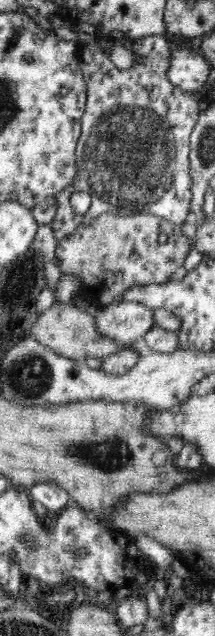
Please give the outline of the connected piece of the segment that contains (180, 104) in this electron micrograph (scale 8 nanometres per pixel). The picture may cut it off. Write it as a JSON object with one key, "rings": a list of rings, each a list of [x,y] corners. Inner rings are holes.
{"rings":[[[125,35],[124,47],[130,49],[134,57],[134,65],[128,70],[120,70],[114,66],[114,63],[110,60],[110,49],[112,49],[112,43],[110,42],[110,36],[97,36],[91,43],[80,43],[77,47],[78,68],[82,74],[86,90],[87,99],[85,103],[85,112],[81,119],[80,137],[75,151],[76,158],[76,174],[73,177],[73,181],[63,190],[57,193],[56,203],[58,203],[58,209],[56,209],[56,217],[50,223],[52,229],[54,229],[54,237],[57,241],[65,239],[66,235],[72,232],[72,229],[76,228],[78,224],[86,224],[92,220],[93,217],[100,216],[101,214],[116,214],[120,216],[126,216],[128,214],[150,214],[157,218],[161,216],[162,219],[175,225],[183,225],[191,213],[192,203],[192,179],[189,168],[188,153],[189,153],[189,139],[191,136],[192,127],[196,123],[199,115],[198,99],[196,99],[196,93],[192,91],[184,91],[179,87],[176,87],[167,76],[168,67],[170,67],[170,60],[168,59],[168,44],[170,42],[169,37],[165,35],[142,35],[142,36],[130,36]],[[76,191],[86,192],[91,195],[92,204],[88,212],[79,216],[75,213],[74,209],[70,205],[70,198]]]}

